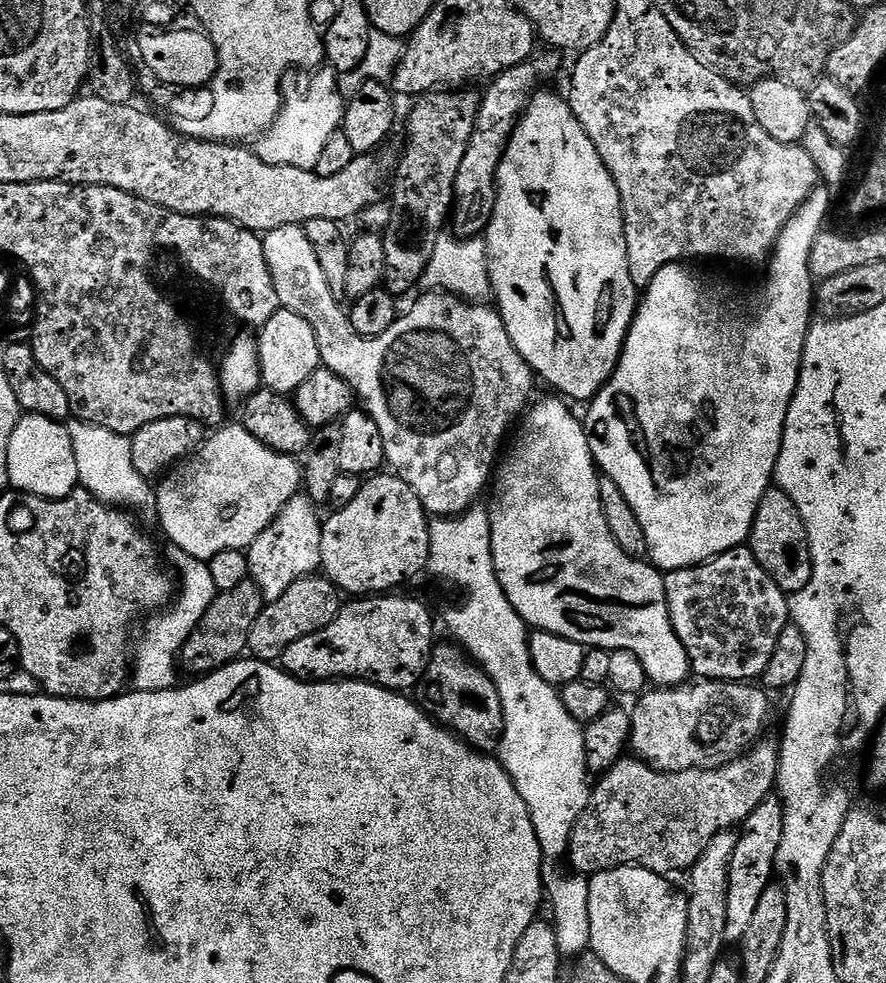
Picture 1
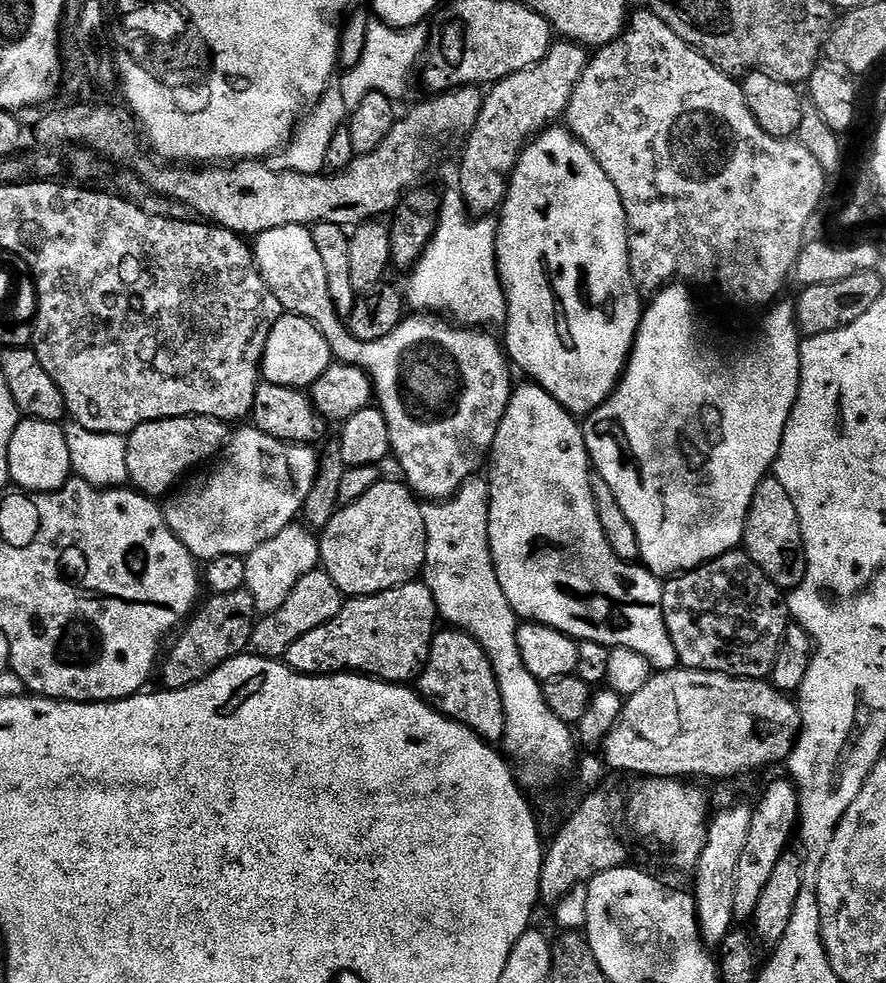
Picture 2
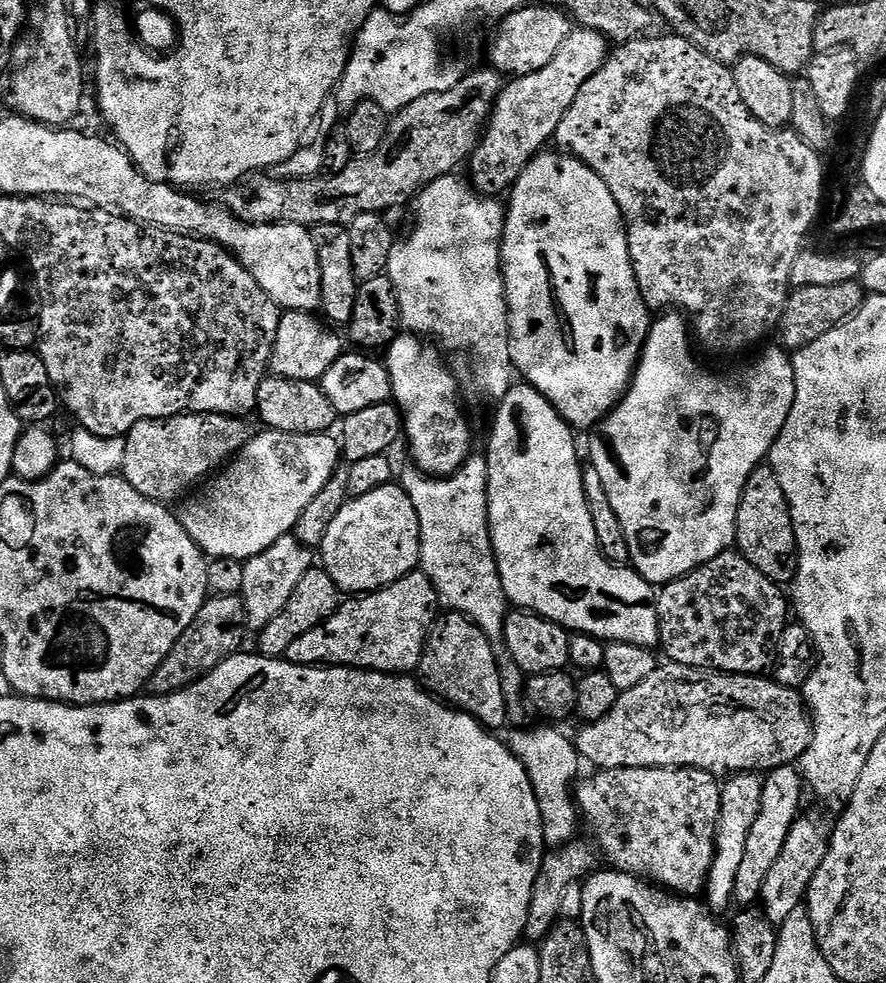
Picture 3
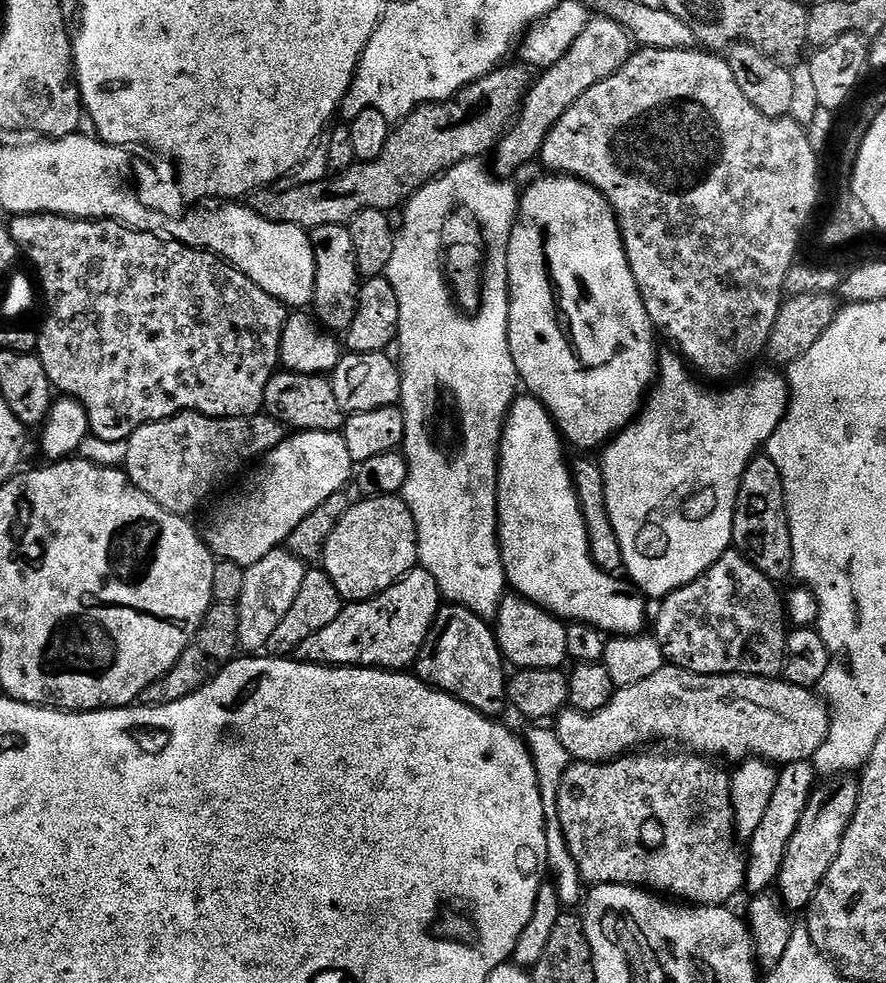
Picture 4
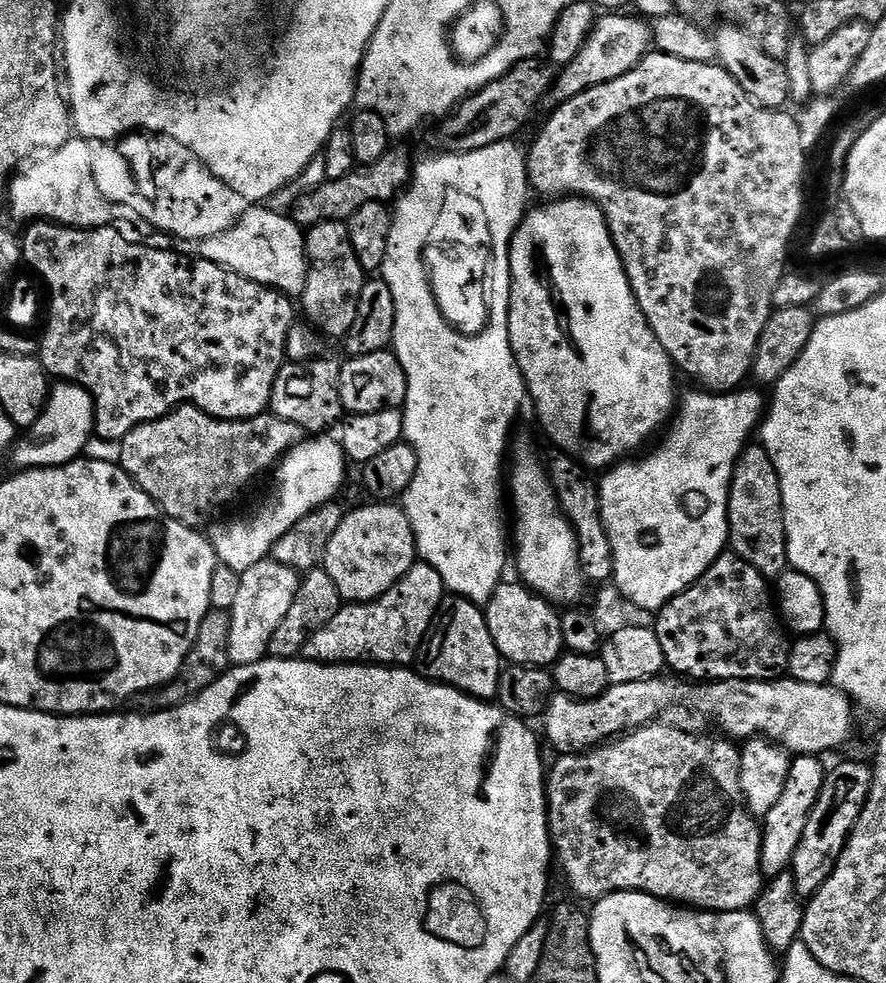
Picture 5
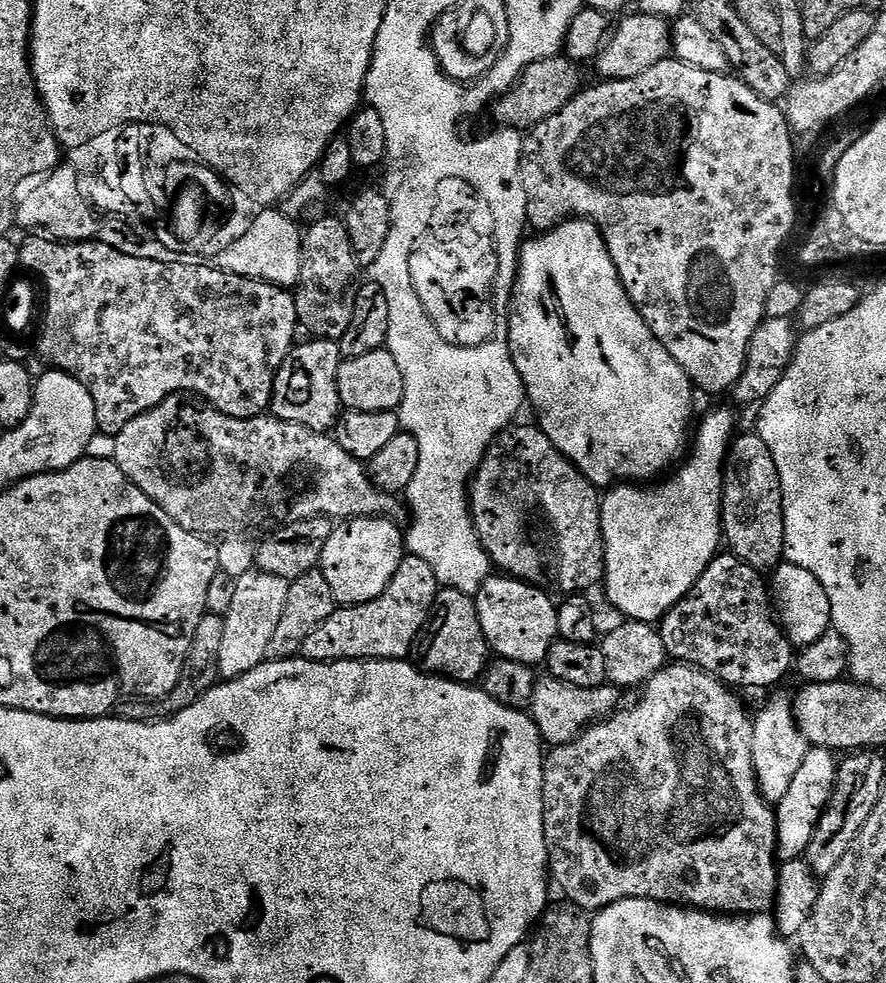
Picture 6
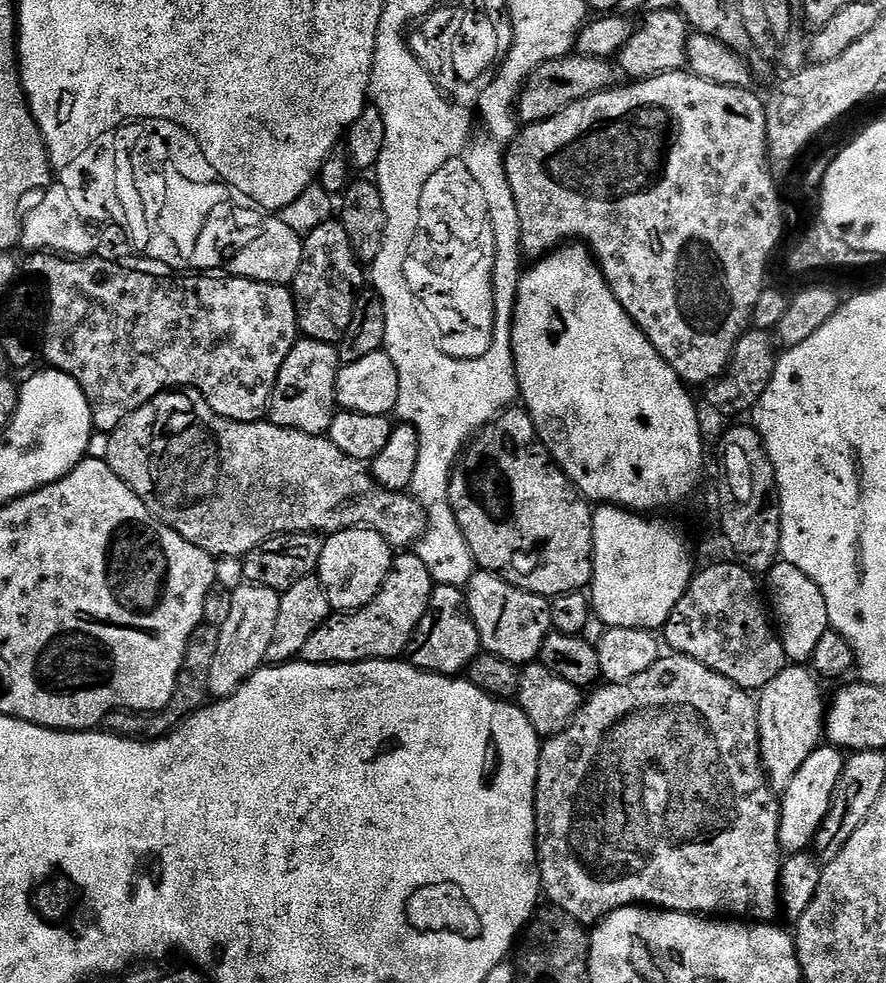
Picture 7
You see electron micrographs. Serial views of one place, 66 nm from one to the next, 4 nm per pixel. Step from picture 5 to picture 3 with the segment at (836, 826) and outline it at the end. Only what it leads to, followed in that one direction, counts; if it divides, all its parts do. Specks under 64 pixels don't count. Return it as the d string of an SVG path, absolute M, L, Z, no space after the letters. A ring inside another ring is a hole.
M801 815L794 826L790 826L790 834L786 834L786 843L769 871L760 895L760 906L774 926L784 924L790 914L803 905L809 884L826 856L829 835L830 824L816 816Z

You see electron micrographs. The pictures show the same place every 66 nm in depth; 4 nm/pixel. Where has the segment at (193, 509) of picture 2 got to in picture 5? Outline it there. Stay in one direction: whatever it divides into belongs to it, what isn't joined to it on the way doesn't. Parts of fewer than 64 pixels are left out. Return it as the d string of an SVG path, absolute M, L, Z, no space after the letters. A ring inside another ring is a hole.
M320 434L315 438L305 438L280 459L274 469L276 485L272 488L272 497L253 516L211 525L210 539L219 563L230 566L230 570L239 573L250 570L250 566L258 566L258 562L271 557L278 538L282 538L290 526L302 522L302 518L306 518L306 514L315 508L337 499L336 494L344 482L346 457L339 439L332 437L331 440L330 437L328 434Z

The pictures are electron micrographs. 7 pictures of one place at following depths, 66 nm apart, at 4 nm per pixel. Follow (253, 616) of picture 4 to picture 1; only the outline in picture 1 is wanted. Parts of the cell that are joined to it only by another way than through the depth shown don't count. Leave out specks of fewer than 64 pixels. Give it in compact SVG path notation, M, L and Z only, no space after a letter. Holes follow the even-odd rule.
M307 494L292 496L290 502L286 502L284 509L274 518L274 522L266 526L266 530L262 530L262 534L258 534L256 541L247 548L248 575L264 595L265 601L282 598L282 594L286 594L286 590L290 590L294 582L321 571L322 516L316 512L319 512L317 505L312 503Z

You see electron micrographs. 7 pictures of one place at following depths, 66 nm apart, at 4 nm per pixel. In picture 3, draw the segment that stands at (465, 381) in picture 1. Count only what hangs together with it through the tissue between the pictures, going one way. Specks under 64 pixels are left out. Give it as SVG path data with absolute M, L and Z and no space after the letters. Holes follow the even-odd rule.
M245 224L240 237L229 237L230 246L237 247L240 256L244 257L244 264L248 264L250 274L266 294L281 309L290 312L315 313L320 306L320 263L318 262L318 250L314 246L314 238L311 231L302 224ZM401 334L386 349L392 400L400 409L402 432L406 440L408 436L408 448L412 451L411 463L425 476L433 478L453 476L474 452L472 428L460 405L456 376L448 369L439 351L441 349L435 343L416 334Z

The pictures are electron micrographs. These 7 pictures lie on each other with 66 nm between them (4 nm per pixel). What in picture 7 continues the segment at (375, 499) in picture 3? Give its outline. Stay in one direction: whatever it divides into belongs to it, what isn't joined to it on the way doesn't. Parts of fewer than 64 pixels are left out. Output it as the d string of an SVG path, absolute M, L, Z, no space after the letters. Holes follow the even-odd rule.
M343 528L340 532L331 533L324 540L324 545L322 546L322 554L320 555L320 566L318 569L318 575L320 581L322 582L322 586L326 590L326 598L330 598L330 606L336 612L353 612L354 610L358 610L362 606L366 606L369 602L372 601L375 596L382 590L382 586L386 582L386 578L388 577L388 571L392 569L392 561L394 559L394 549L391 544L389 544L388 539L382 535L381 532L376 531L374 528Z

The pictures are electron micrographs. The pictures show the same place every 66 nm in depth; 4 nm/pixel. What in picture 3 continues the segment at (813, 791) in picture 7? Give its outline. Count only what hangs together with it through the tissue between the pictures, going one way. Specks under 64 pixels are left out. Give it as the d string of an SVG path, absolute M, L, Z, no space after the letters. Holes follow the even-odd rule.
M790 764L778 766L767 773L763 781L762 806L758 810L758 818L754 818L754 826L750 826L742 863L738 865L738 878L734 878L734 900L740 906L752 906L760 900L762 886L786 843L786 834L790 834L790 826L794 826L801 815L800 799L804 792L806 796L806 785L799 767Z

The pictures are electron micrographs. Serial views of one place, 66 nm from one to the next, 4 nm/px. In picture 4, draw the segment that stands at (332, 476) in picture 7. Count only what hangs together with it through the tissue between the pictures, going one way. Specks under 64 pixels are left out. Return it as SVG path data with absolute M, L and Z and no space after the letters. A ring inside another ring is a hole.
M180 412L169 420L156 420L153 424L143 424L134 430L127 439L126 458L122 468L132 479L132 484L142 490L142 494L154 498L154 502L158 502L158 506L170 514L188 518L215 488L222 487L231 476L238 475L251 460L259 461L267 456L271 448L282 443L285 435L285 425L267 414L243 420L218 420L214 416L203 416L200 412Z

